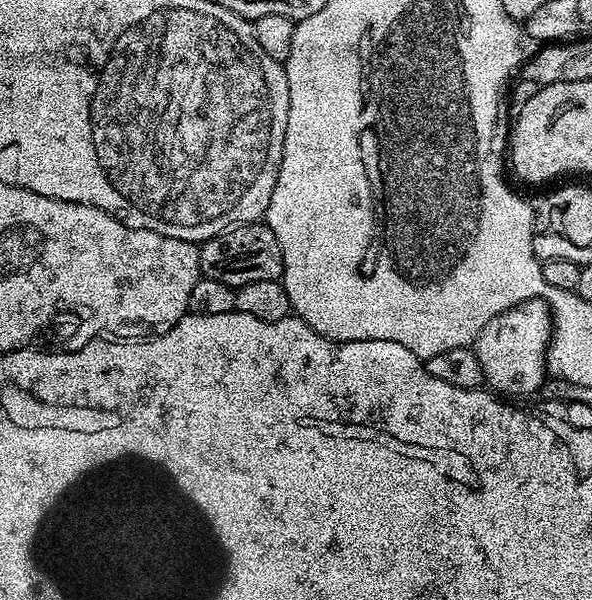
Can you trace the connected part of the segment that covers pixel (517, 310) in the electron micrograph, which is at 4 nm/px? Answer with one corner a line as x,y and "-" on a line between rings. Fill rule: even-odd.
526,300
501,312
478,335
472,347
480,358
480,366
486,375
486,384
495,393
506,398
530,396
541,389
547,379
546,352
550,349
552,317
545,300

